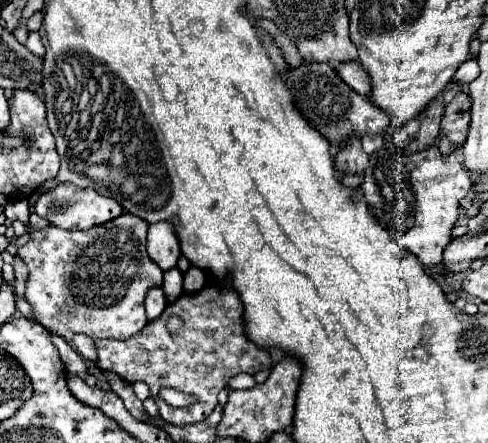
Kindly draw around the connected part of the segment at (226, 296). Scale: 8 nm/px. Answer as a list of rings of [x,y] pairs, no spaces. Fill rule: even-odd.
[[[226,276],[220,284],[212,282],[204,286],[200,292],[182,292],[176,302],[168,304],[164,312],[146,324],[138,336],[130,340],[96,340],[94,342],[98,358],[96,366],[100,370],[108,370],[118,374],[126,382],[146,382],[150,386],[150,396],[156,400],[160,408],[160,416],[168,424],[186,426],[202,422],[210,416],[210,412],[218,406],[218,392],[228,384],[228,380],[240,372],[256,374],[260,370],[270,368],[270,352],[266,348],[258,348],[246,334],[244,324],[244,304],[240,294],[234,290],[230,276]],[[168,316],[180,316],[184,320],[184,328],[176,334],[166,330]],[[172,386],[196,398],[192,406],[172,408],[160,398],[160,388]]]

